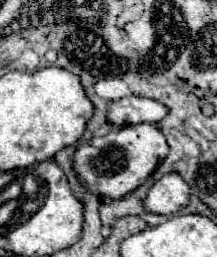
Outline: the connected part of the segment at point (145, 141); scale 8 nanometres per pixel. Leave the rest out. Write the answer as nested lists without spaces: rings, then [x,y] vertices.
[[[140,123],[140,125],[124,125],[120,129],[110,131],[104,137],[94,137],[90,143],[84,143],[74,153],[74,169],[82,183],[94,193],[106,199],[120,199],[140,185],[154,173],[158,163],[168,155],[168,143],[158,125]]]

